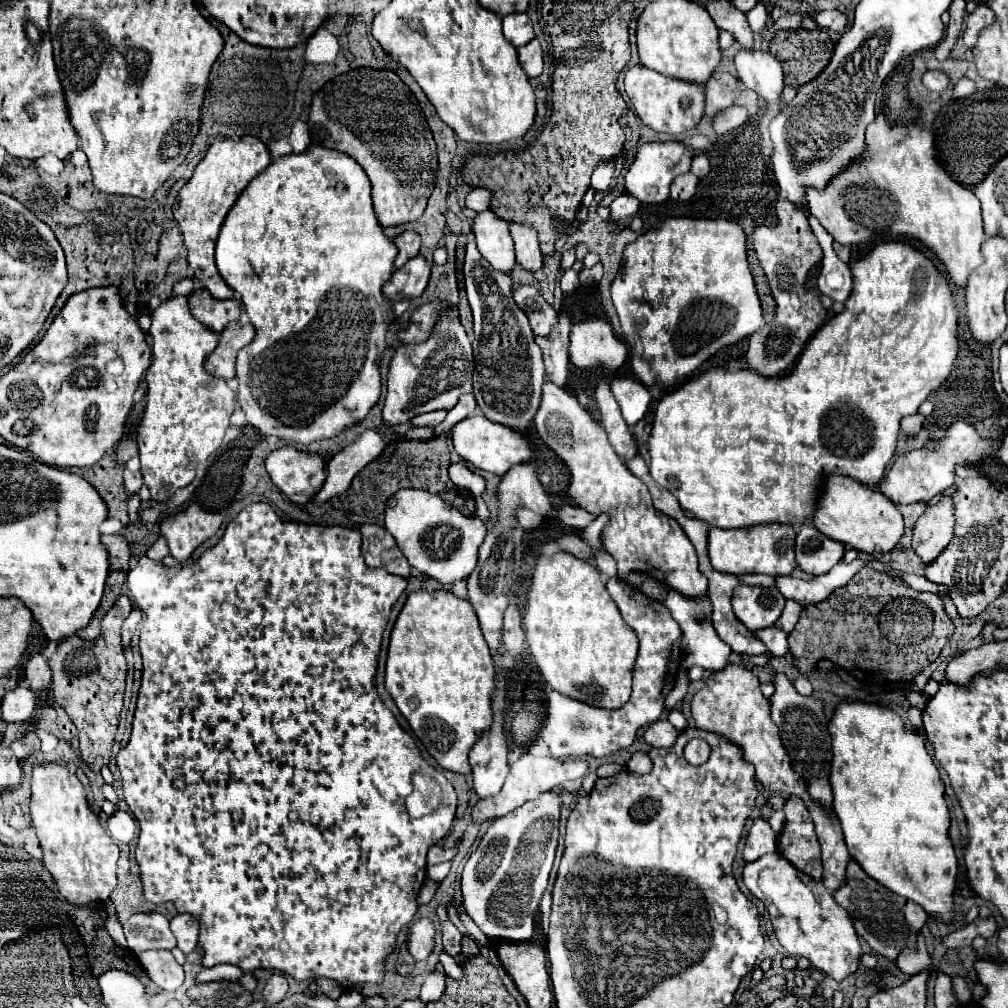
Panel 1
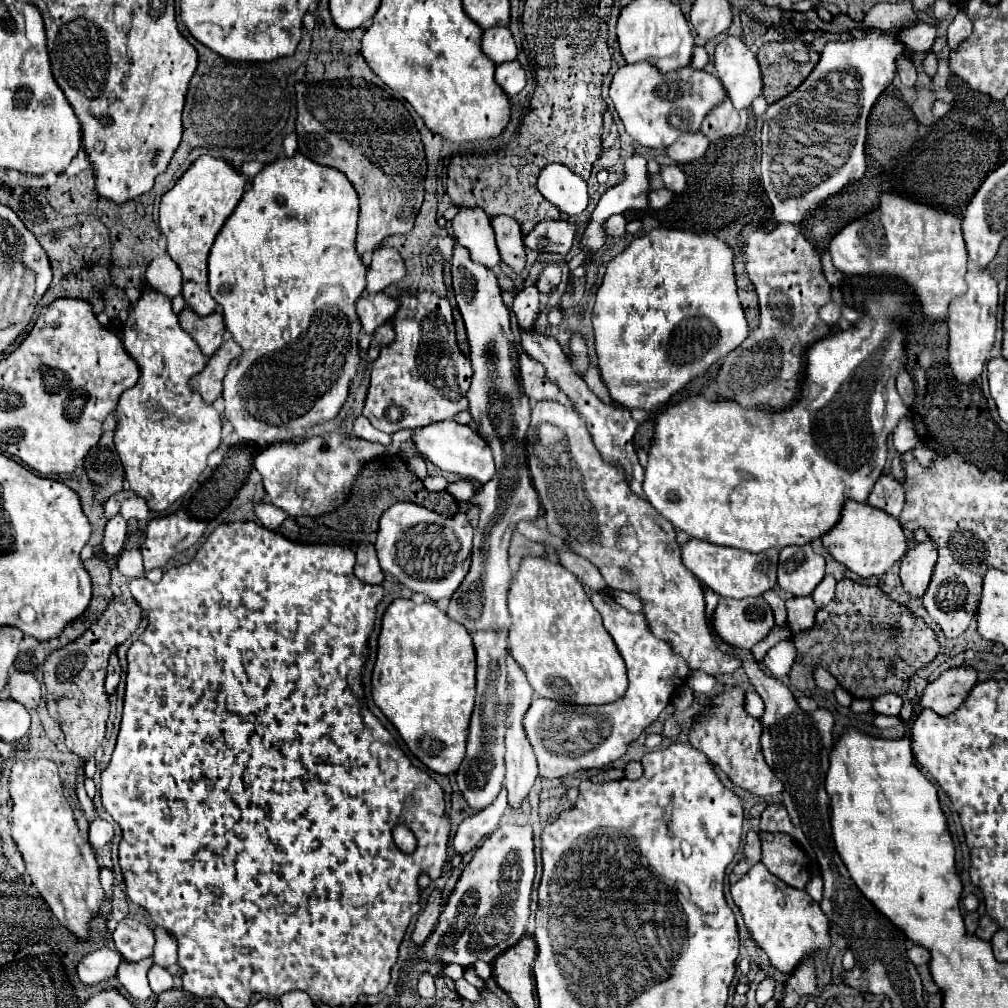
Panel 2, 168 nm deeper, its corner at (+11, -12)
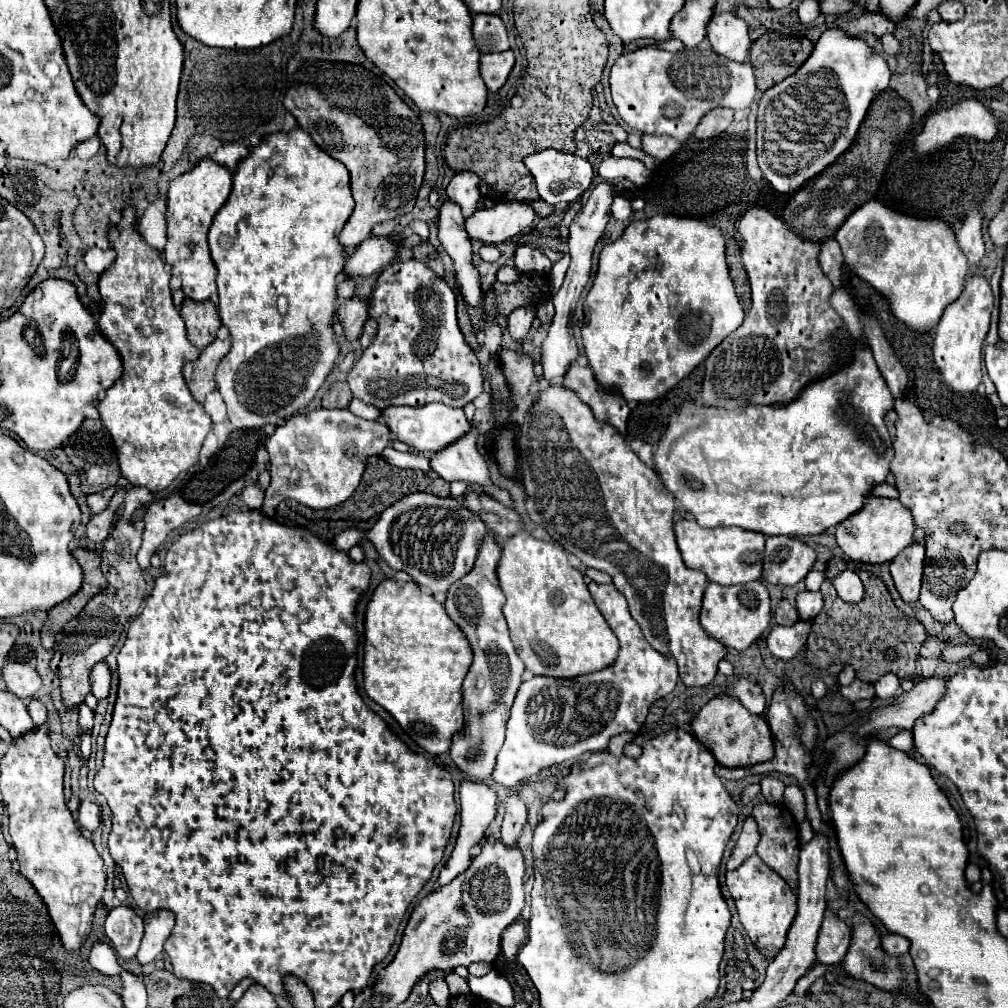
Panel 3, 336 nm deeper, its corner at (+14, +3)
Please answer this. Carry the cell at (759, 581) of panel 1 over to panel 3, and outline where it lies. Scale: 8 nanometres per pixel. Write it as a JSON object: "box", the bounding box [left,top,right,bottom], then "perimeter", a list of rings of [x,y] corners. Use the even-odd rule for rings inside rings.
{"box":[774,599,800,625],"perimeter":[[[782,599],[782,601],[776,605],[776,609],[774,609],[774,619],[776,619],[778,625],[794,625],[796,621],[800,621],[796,609],[794,609],[786,599]]]}

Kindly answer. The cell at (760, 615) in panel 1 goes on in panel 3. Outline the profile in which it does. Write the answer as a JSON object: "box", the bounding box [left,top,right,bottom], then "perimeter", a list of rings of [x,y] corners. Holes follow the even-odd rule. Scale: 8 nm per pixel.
{"box":[700,581,772,651],"perimeter":[[[752,581],[748,585],[732,585],[732,587],[710,583],[704,591],[700,625],[710,637],[720,641],[724,647],[736,651],[748,649],[772,625],[772,607],[770,607],[770,595],[766,585],[762,581]]]}

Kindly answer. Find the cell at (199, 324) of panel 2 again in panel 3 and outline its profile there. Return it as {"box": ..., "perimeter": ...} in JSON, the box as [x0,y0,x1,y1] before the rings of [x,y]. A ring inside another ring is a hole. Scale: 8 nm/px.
{"box":[180,299,222,349],"perimeter":[[[184,299],[180,307],[180,315],[186,321],[188,339],[196,349],[204,349],[216,339],[216,331],[222,325],[222,321],[212,301],[196,303],[192,299]]]}

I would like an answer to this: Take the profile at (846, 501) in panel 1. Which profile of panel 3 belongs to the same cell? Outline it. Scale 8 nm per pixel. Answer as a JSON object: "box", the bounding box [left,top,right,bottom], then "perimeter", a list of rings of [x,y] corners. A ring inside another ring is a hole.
{"box":[836,495,916,565],"perimeter":[[[870,495],[858,513],[836,527],[836,541],[840,549],[854,561],[870,565],[890,563],[904,547],[912,543],[914,529],[916,527],[910,509],[904,507],[898,499],[882,499]]]}

